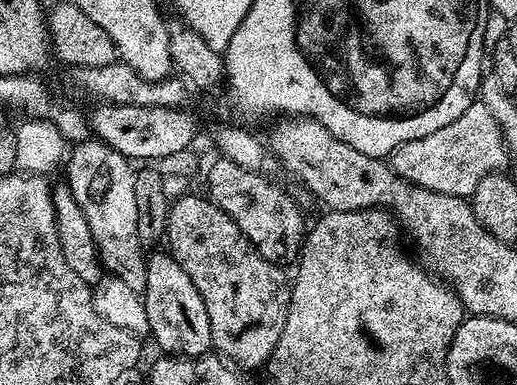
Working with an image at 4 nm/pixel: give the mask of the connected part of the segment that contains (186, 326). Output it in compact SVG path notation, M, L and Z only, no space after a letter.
M170 252L150 254L147 257L147 289L141 295L145 315L146 328L151 329L151 337L160 345L164 354L172 357L202 357L211 349L211 332L209 331L209 311L205 311L205 303L201 303L201 295L197 287L185 275L185 271L171 256Z

